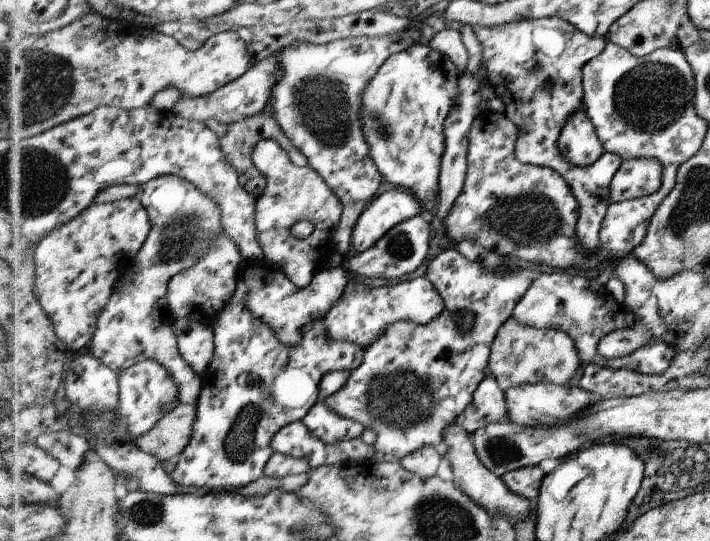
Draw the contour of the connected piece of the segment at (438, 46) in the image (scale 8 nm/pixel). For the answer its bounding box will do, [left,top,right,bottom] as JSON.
[428,29,469,74]

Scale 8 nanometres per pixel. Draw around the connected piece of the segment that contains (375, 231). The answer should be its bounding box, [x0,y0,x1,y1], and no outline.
[353,190,423,253]

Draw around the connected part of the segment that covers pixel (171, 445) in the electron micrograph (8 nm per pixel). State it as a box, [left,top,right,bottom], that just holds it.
[140,403,199,462]

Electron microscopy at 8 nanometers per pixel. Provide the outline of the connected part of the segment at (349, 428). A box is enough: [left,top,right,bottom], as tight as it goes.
[301,400,365,445]

